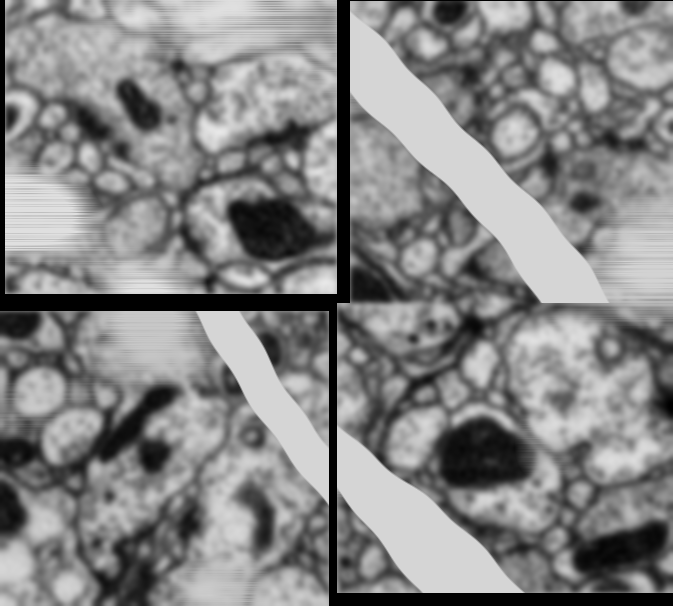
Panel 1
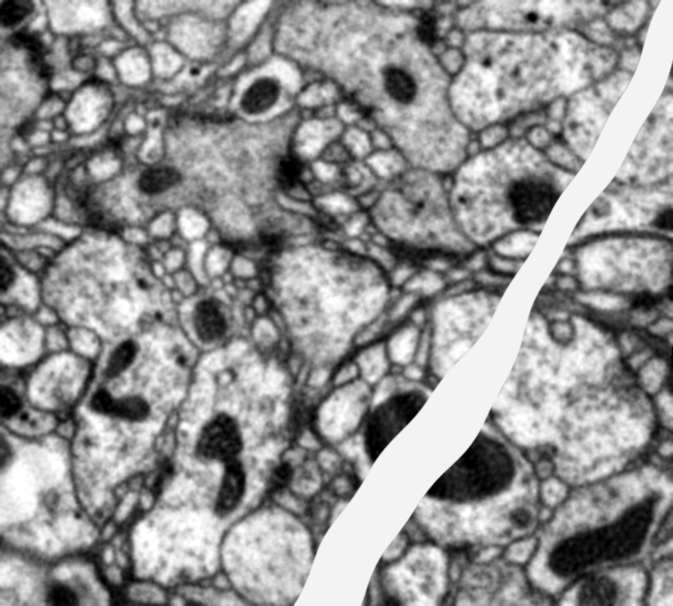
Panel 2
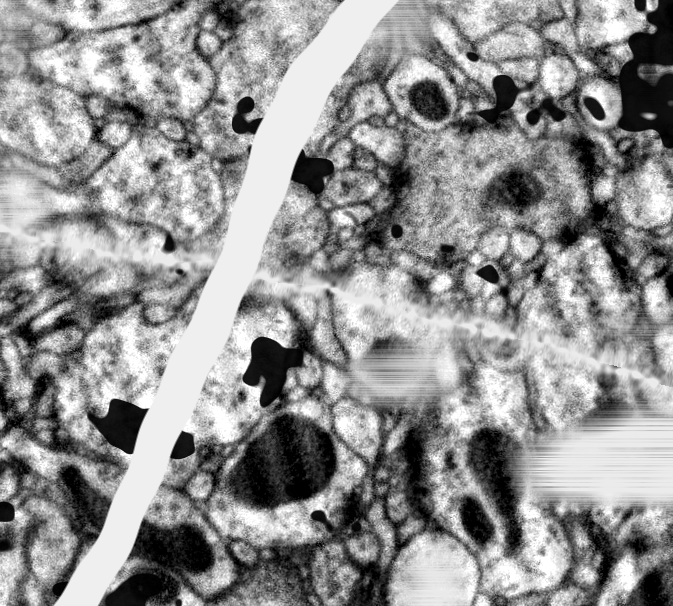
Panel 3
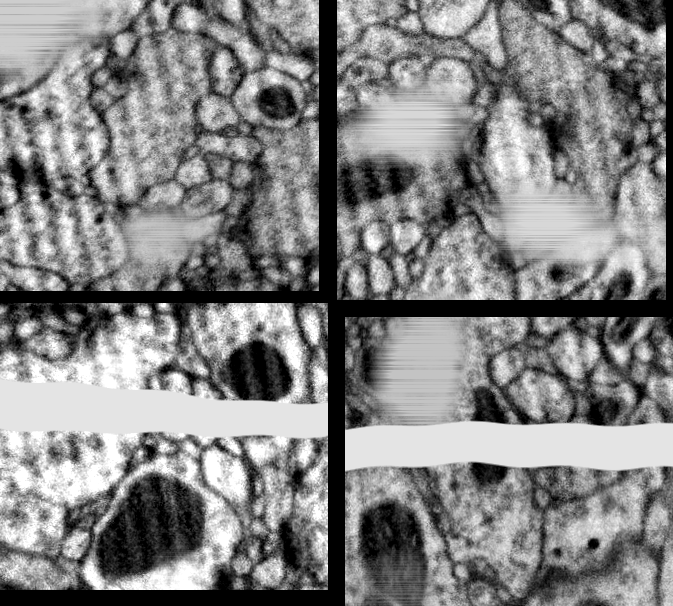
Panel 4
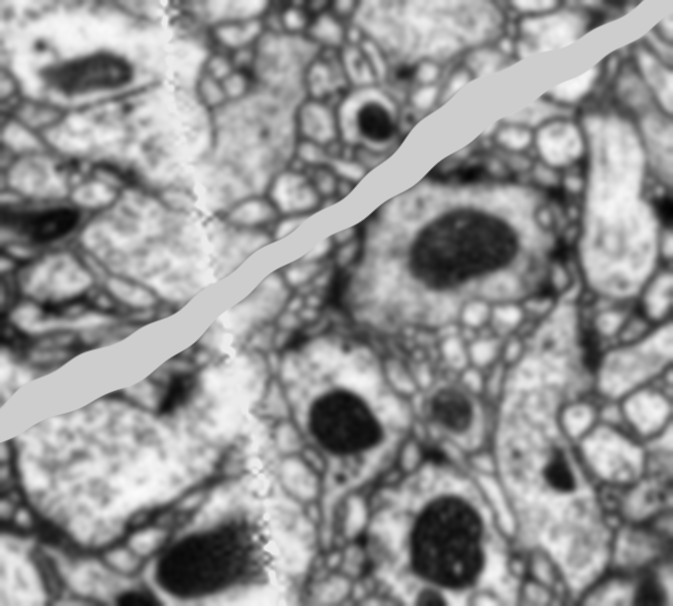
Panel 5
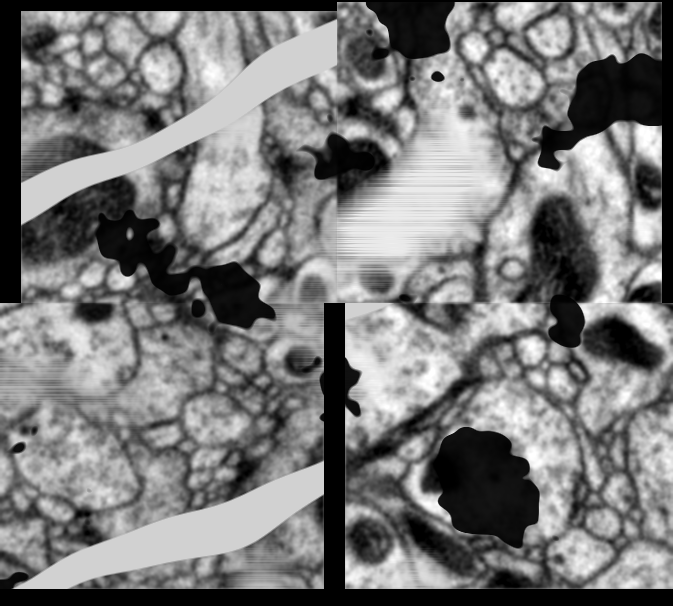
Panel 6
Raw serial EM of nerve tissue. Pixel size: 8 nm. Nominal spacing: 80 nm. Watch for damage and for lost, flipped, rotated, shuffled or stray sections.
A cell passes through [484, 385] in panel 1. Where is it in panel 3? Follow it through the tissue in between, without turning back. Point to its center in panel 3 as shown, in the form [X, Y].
[310, 371]

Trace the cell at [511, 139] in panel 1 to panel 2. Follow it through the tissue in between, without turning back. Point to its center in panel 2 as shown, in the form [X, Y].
[89, 106]

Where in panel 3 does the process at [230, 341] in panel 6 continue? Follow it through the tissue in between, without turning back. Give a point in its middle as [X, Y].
[369, 100]

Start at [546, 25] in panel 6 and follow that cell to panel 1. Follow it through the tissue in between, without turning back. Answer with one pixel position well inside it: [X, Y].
[39, 391]

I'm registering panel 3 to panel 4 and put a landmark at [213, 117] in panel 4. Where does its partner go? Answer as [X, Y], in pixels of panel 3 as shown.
[364, 102]

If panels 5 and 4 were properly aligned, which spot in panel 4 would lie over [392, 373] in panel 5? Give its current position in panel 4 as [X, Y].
[302, 313]

